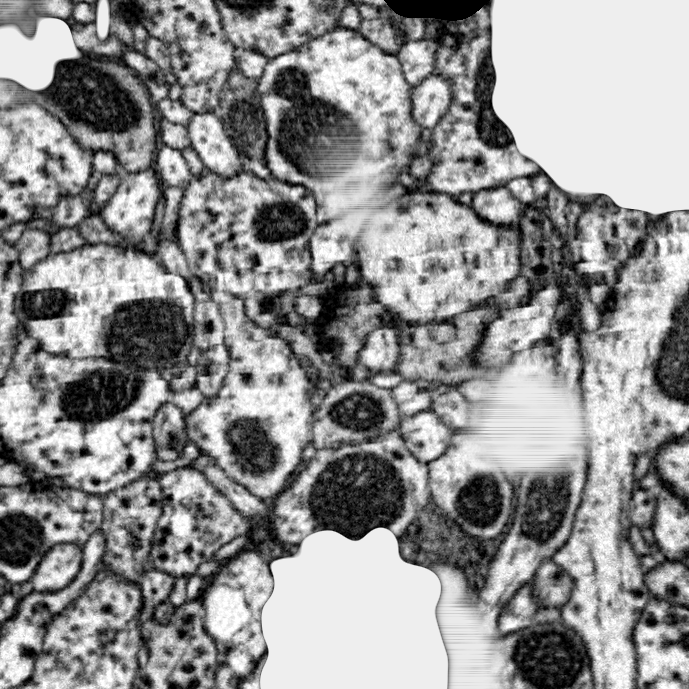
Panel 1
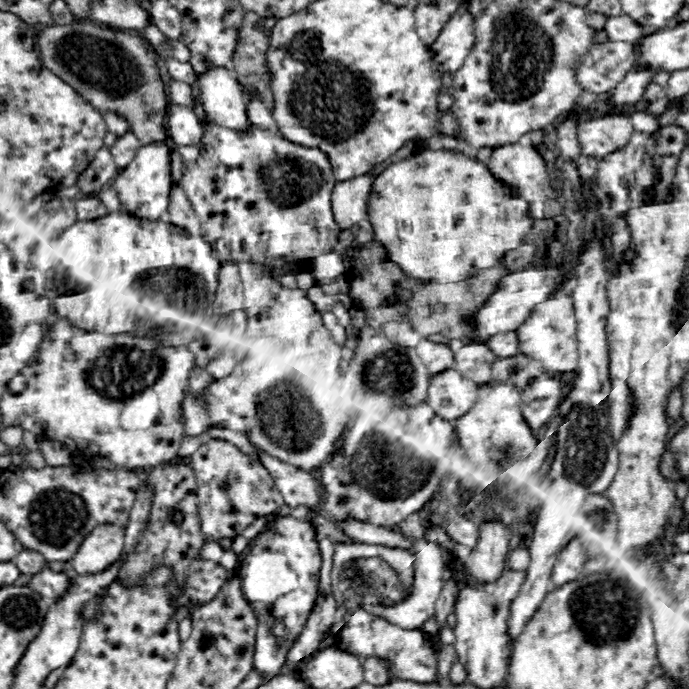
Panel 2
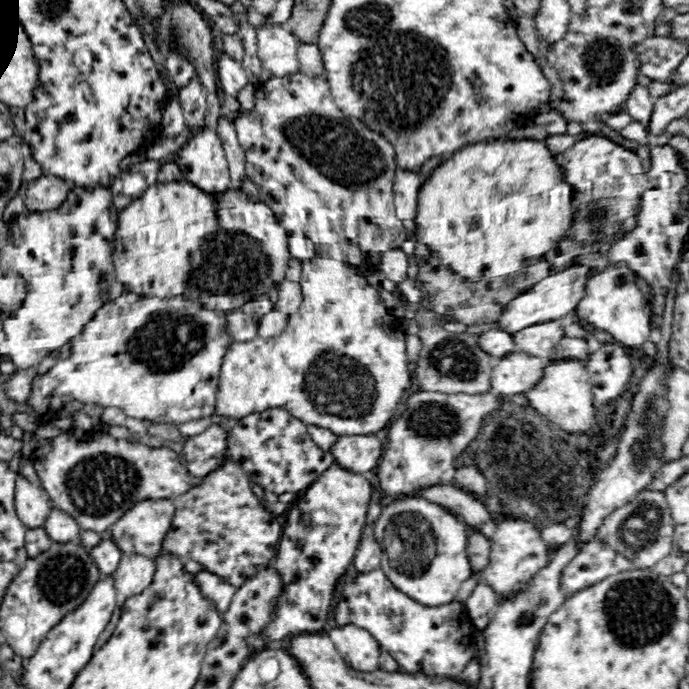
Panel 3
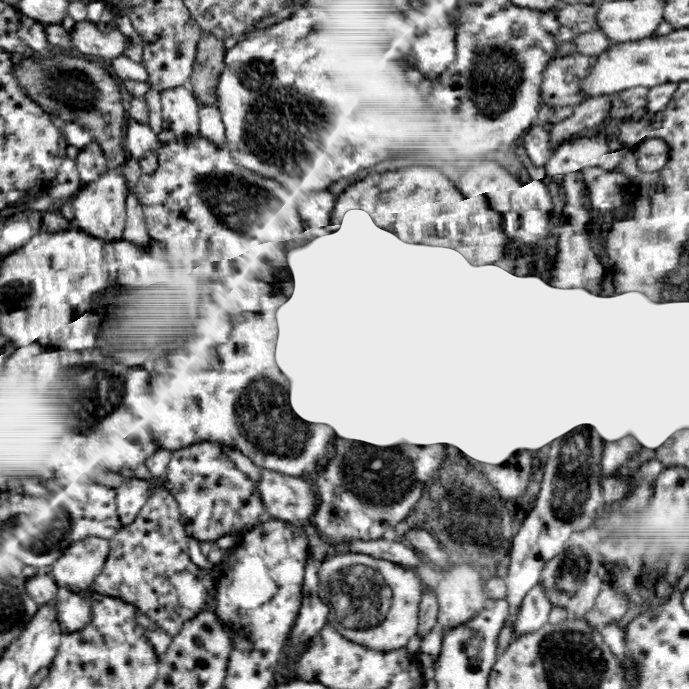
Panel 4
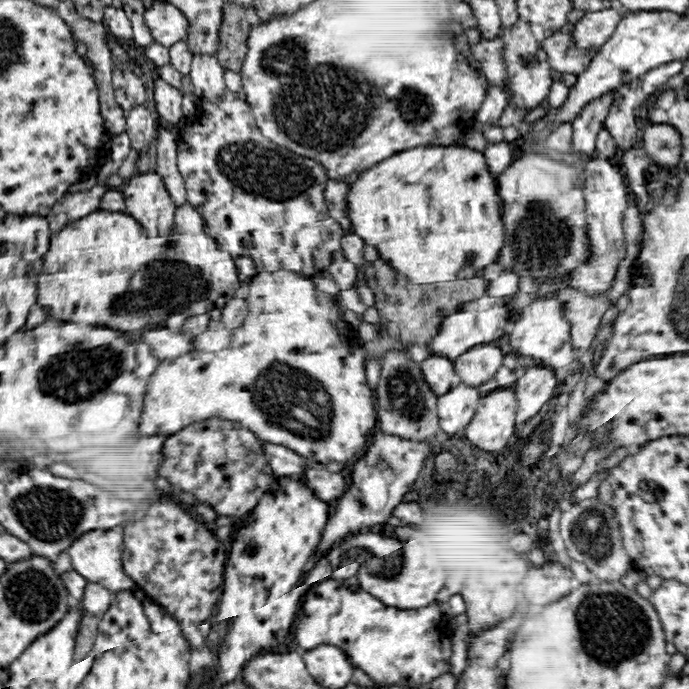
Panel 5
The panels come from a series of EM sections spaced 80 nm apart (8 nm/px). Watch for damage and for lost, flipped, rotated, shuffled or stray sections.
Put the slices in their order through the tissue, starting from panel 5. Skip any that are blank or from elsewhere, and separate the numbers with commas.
5, 3, 4, 2, 1

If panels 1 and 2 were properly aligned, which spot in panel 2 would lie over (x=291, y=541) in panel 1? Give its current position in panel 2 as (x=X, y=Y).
(x=329, y=508)

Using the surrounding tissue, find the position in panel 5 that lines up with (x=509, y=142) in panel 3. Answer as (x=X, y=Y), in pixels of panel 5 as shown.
(x=445, y=147)

